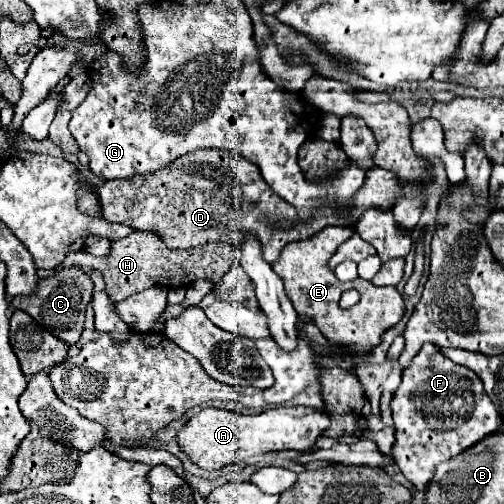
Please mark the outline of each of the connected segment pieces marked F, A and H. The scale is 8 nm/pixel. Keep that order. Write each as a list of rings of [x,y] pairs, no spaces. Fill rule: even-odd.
[[[433,344],[421,346],[417,356],[413,356],[409,366],[401,372],[401,384],[393,394],[391,408],[395,420],[395,464],[419,492],[425,490],[425,482],[433,476],[437,462],[457,456],[485,434],[493,434],[501,428],[501,416],[489,396],[485,396],[485,388],[481,390],[477,374],[441,356]],[[479,392],[483,392],[483,398],[479,398]]]
[[[275,406],[259,414],[237,416],[227,408],[203,408],[177,434],[181,448],[189,458],[207,470],[223,468],[231,462],[243,462],[249,456],[271,450],[301,450],[307,452],[315,440],[329,428],[329,412],[311,406]]]
[[[135,230],[131,236],[121,238],[111,242],[111,252],[107,256],[93,256],[85,250],[69,254],[61,266],[71,268],[95,268],[103,274],[109,296],[113,302],[121,302],[131,294],[137,294],[145,290],[147,286],[159,284],[165,288],[177,288],[177,286],[189,286],[191,282],[199,278],[209,278],[213,284],[223,278],[223,274],[235,264],[235,246],[229,242],[209,242],[197,248],[187,248],[187,250],[171,250],[163,244],[161,238],[153,232],[143,232]]]

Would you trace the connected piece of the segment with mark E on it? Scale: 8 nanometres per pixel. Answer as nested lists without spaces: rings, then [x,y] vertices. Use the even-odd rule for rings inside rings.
[[[327,226],[313,234],[307,240],[301,242],[291,242],[283,248],[281,258],[273,264],[273,270],[277,270],[279,278],[285,284],[285,294],[293,302],[295,310],[299,316],[311,316],[315,318],[317,328],[329,336],[329,342],[333,346],[353,346],[353,350],[361,350],[361,354],[369,354],[371,348],[379,344],[381,334],[397,324],[405,312],[405,302],[403,296],[397,292],[397,288],[391,286],[375,286],[373,282],[367,280],[353,280],[353,282],[339,282],[337,276],[327,270],[327,260],[333,256],[333,252],[343,244],[347,238],[353,236],[351,228],[343,226]],[[355,288],[361,294],[361,300],[349,308],[343,310],[339,306],[341,292]]]

